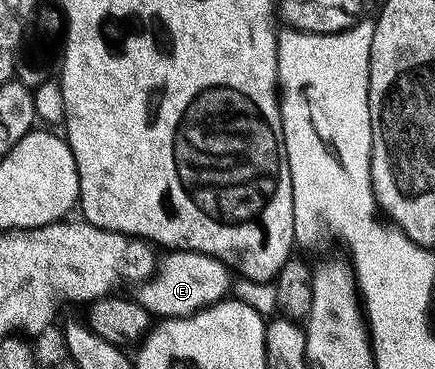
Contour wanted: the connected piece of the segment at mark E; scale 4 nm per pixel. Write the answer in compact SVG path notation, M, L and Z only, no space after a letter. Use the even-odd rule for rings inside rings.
M171 251L167 258L160 260L155 276L138 286L137 300L155 319L176 321L181 317L192 317L202 309L208 309L219 302L228 300L231 293L232 270L224 261L218 261L204 253Z

